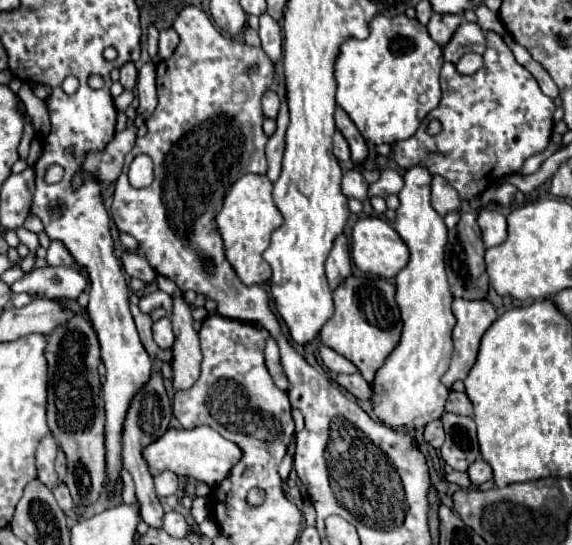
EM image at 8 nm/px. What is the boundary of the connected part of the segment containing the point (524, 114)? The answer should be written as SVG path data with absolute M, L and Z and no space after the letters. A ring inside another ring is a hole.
M487 30L485 40L487 40L487 50L483 54L485 62L483 68L471 76L463 76L455 70L455 64L445 62L441 68L443 98L439 106L433 112L429 112L429 116L425 116L413 138L399 140L393 144L393 158L403 170L409 170L413 166L423 166L431 174L447 178L447 182L459 192L461 200L471 200L475 196L481 196L499 178L515 174L527 158L543 152L549 146L553 132L553 110L555 110L553 100L545 96L537 86L535 78L521 64L515 62L511 50L505 46L499 34ZM431 120L441 122L441 132L435 136L427 134L427 126Z

